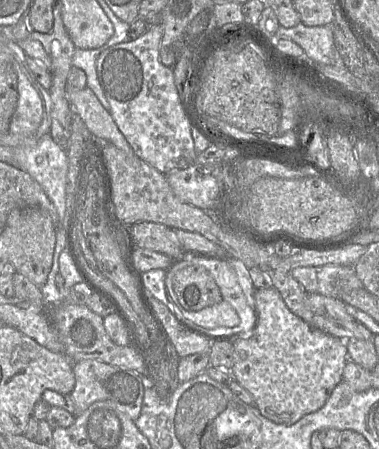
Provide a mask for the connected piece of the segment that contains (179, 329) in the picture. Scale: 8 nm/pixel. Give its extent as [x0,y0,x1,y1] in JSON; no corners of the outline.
[149,297,213,359]

